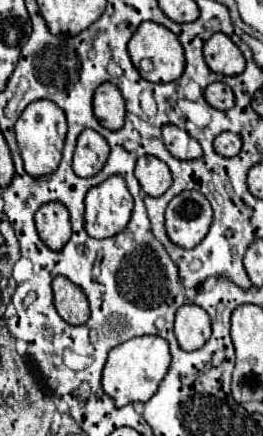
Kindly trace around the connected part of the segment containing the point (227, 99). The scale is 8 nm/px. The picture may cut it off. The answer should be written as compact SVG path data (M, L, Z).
M213 82L205 88L205 100L217 110L229 110L235 106L233 90L225 82Z

